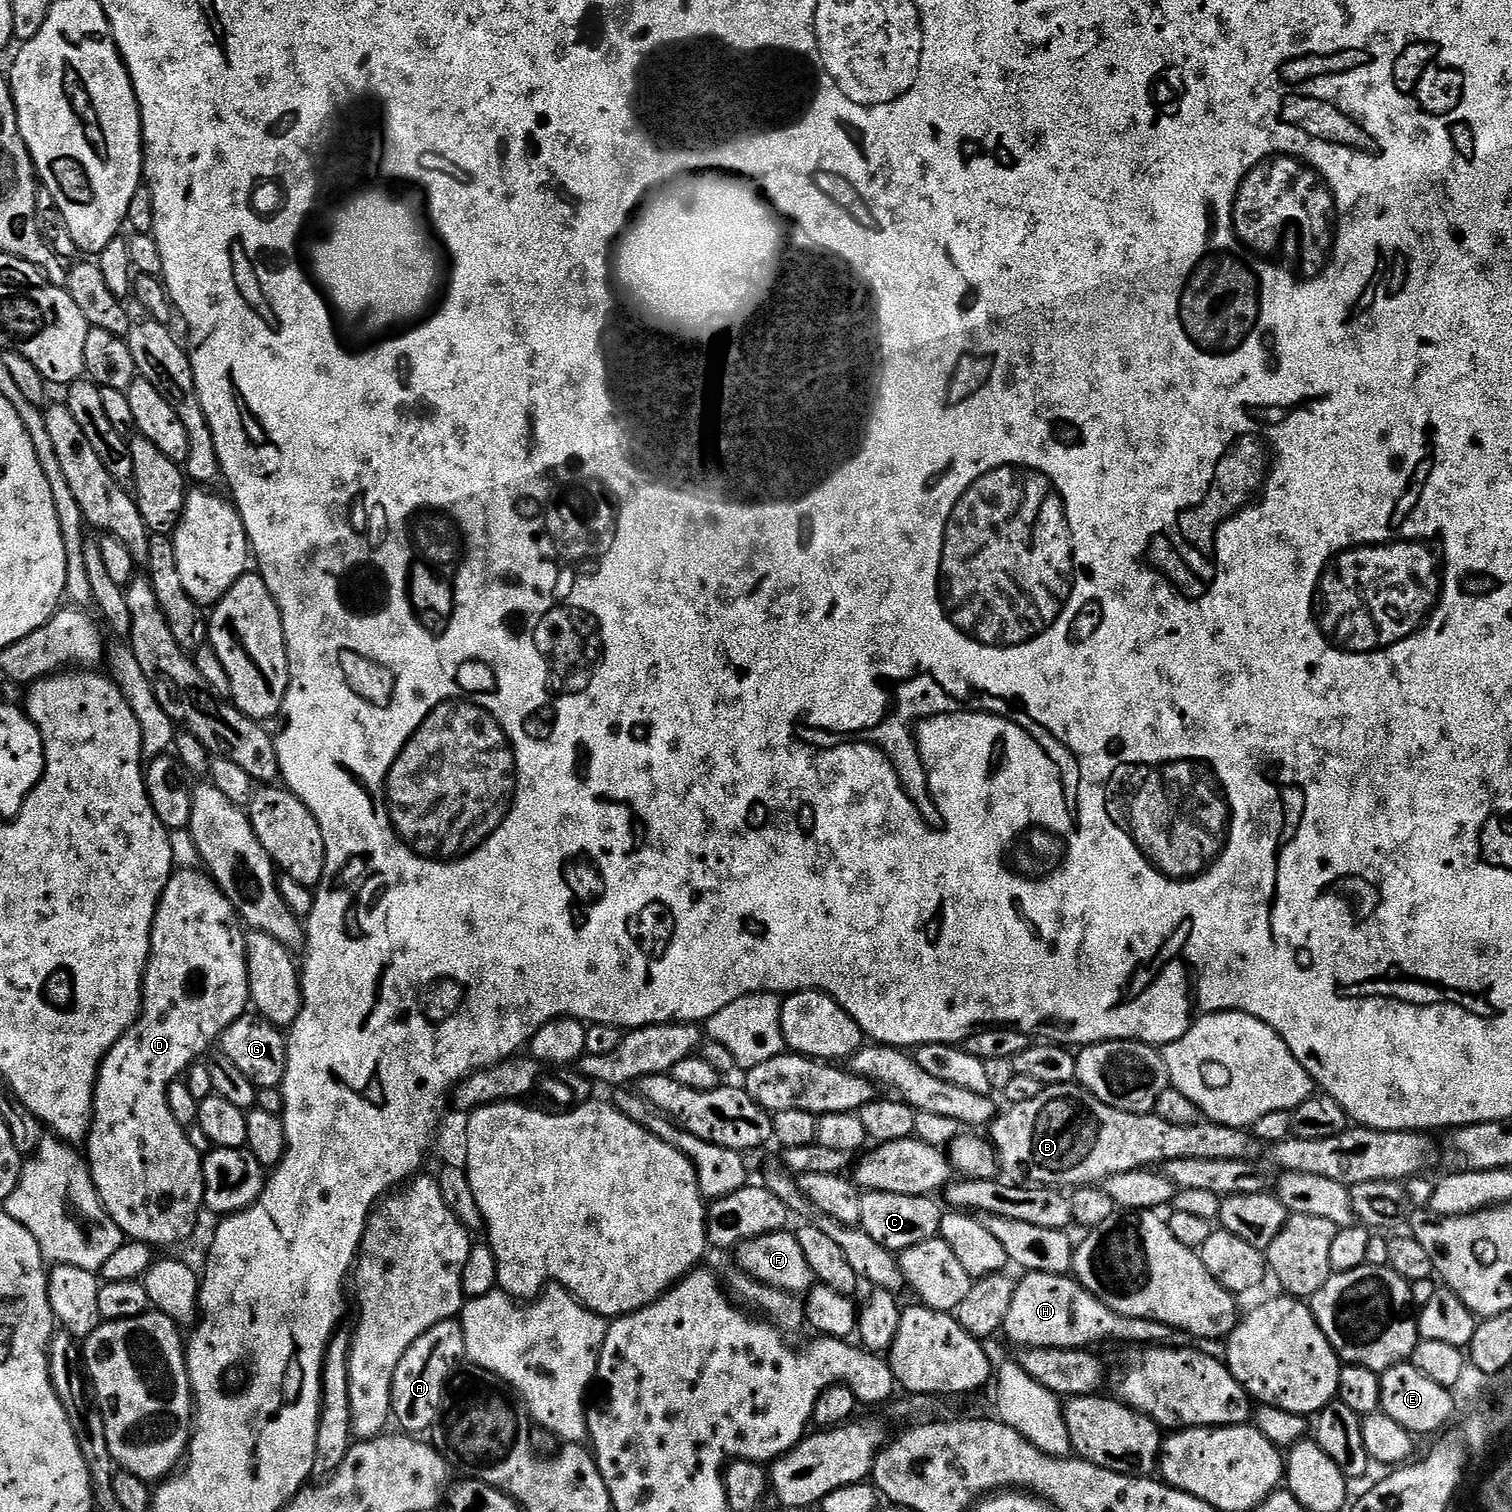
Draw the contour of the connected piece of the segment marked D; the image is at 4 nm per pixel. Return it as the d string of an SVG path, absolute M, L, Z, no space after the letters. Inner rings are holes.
M196 868L173 871L156 907L140 1017L118 1042L114 1042L100 1063L92 1099L92 1128L86 1141L88 1171L92 1173L96 1193L110 1218L114 1218L129 1241L146 1243L157 1249L190 1239L196 1232L196 1219L204 1208L202 1155L194 1150L187 1131L178 1118L174 1118L168 1088L177 1083L219 1041L220 1035L250 1008L245 933L235 928L237 912L211 876L199 876L198 873Z

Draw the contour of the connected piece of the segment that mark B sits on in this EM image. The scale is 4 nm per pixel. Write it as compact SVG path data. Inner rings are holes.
M1076 1082L1047 1085L1042 1094L1038 1094L1038 1098L1030 1098L1030 1102L1014 1104L1005 1109L990 1125L990 1143L996 1150L999 1167L1008 1172L1028 1172L1029 1181L1057 1190L1092 1186L1097 1182L1109 1180L1114 1174L1126 1174L1139 1168L1151 1169L1178 1158L1252 1160L1258 1147L1255 1135L1242 1128L1231 1128L1225 1124L1211 1122L1201 1122L1194 1126L1174 1126L1171 1122L1166 1122L1166 1118L1151 1112L1130 1114L1114 1110L1114 1106L1106 1106L1106 1102L1094 1098L1094 1094L1090 1094Z

